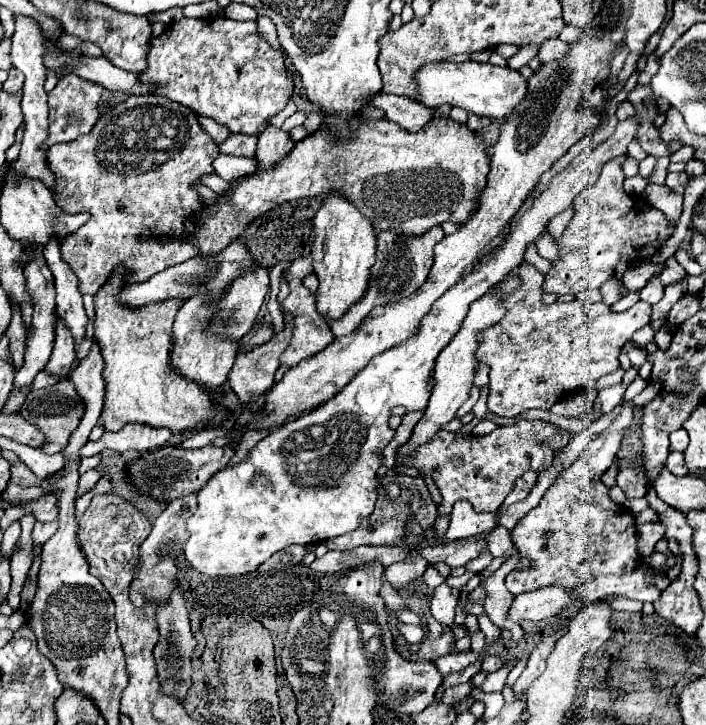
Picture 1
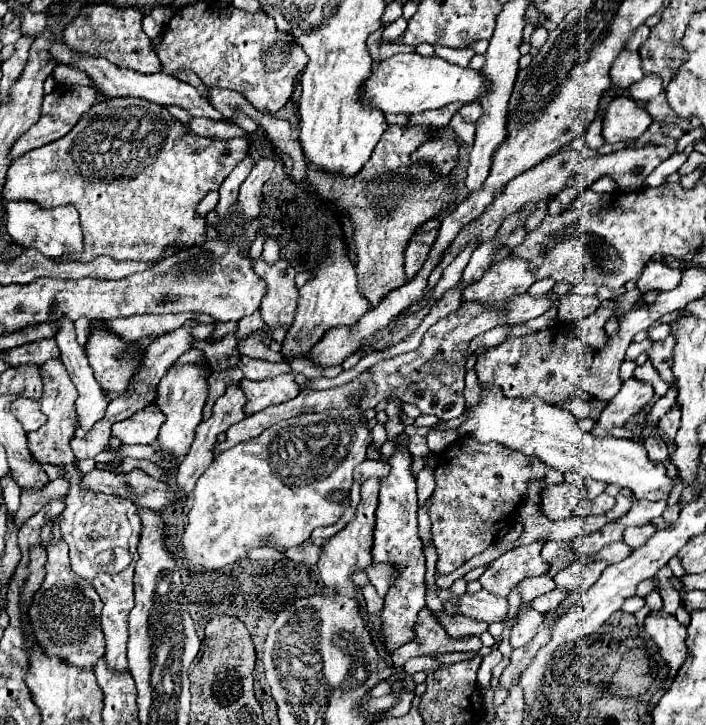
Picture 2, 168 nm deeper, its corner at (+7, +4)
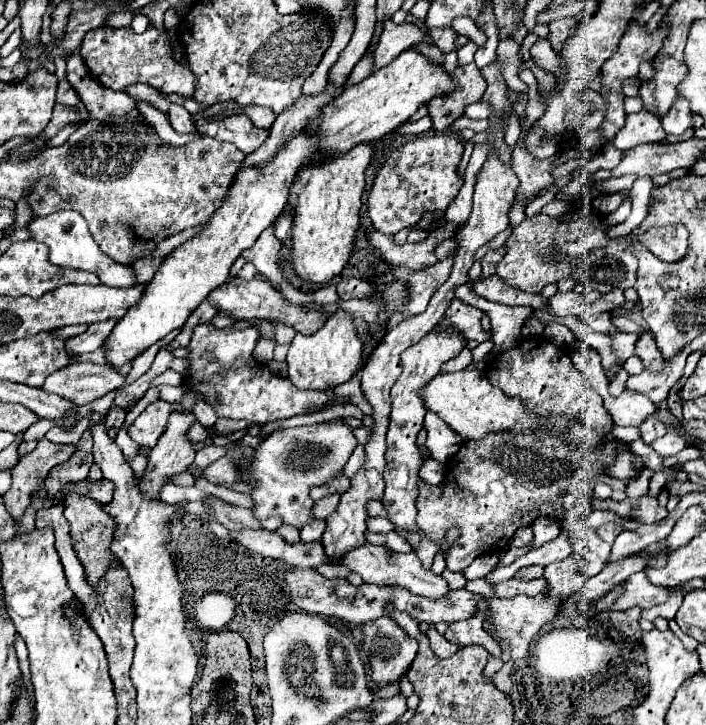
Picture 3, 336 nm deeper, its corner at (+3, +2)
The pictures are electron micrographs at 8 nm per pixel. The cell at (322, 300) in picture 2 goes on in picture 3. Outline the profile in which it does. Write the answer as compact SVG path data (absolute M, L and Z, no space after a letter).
M337 309L327 317L325 325L319 331L311 335L305 333L295 335L287 353L289 379L299 389L327 389L329 385L345 383L357 369L363 367L361 353L363 353L363 343L357 337L353 315L347 313L345 309Z

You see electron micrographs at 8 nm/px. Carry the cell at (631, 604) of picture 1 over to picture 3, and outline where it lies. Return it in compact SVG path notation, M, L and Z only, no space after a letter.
M675 593L675 597L669 597L667 603L661 603L659 607L643 609L643 611L641 611L641 618L649 619L649 621L653 621L655 617L673 619L675 613L677 613L677 609L681 607L681 601L683 601L683 595L681 595L681 593Z

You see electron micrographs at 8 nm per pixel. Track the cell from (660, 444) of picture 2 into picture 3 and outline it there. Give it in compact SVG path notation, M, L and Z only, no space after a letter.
M647 417L643 423L641 423L641 437L643 437L643 441L647 443L647 445L651 445L655 439L659 439L659 437L663 437L665 433L667 433L667 429L665 429L665 425L659 421L659 419L655 419L655 417Z

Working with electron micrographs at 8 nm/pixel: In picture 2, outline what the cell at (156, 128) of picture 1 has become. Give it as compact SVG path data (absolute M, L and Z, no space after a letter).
M115 97L93 105L69 135L17 157L5 175L5 189L1 193L5 201L29 199L43 209L67 203L75 205L83 227L85 249L81 255L67 255L59 261L89 261L99 255L109 255L115 261L153 261L173 241L205 241L205 219L195 217L195 207L209 191L219 189L225 175L247 157L249 149L251 139L247 137L229 141L199 137L175 121L163 105L137 97Z

